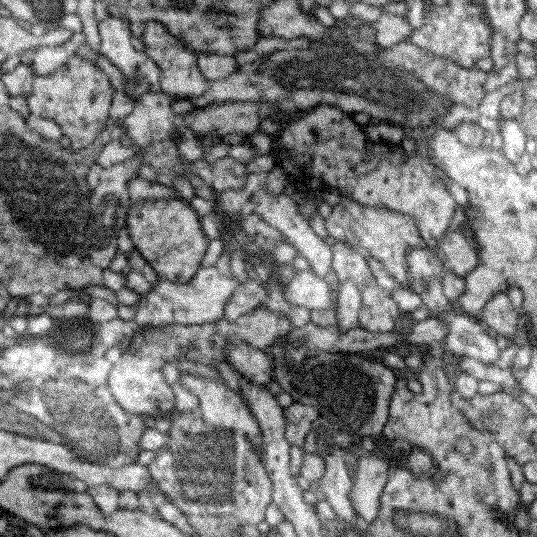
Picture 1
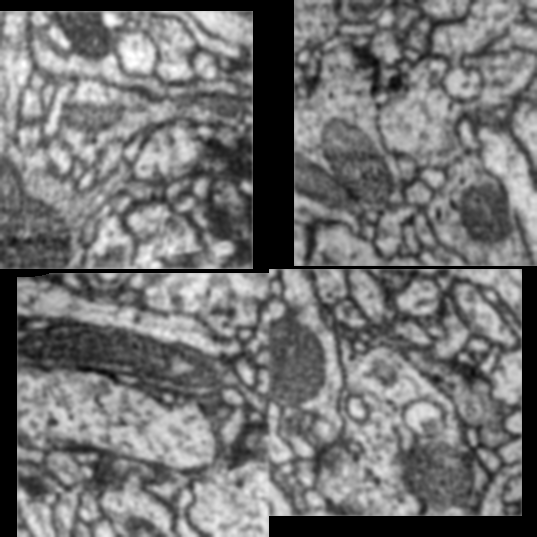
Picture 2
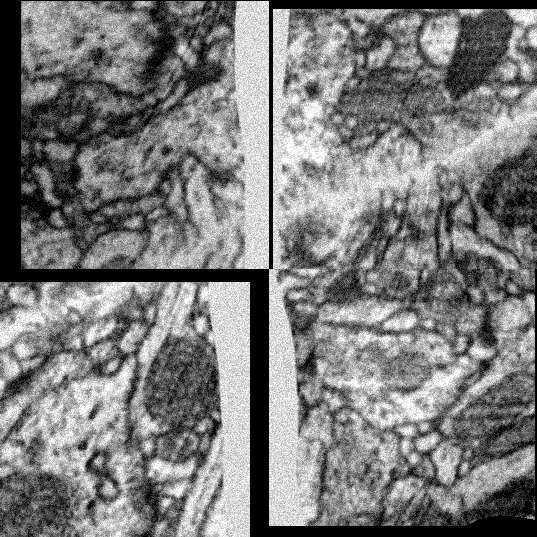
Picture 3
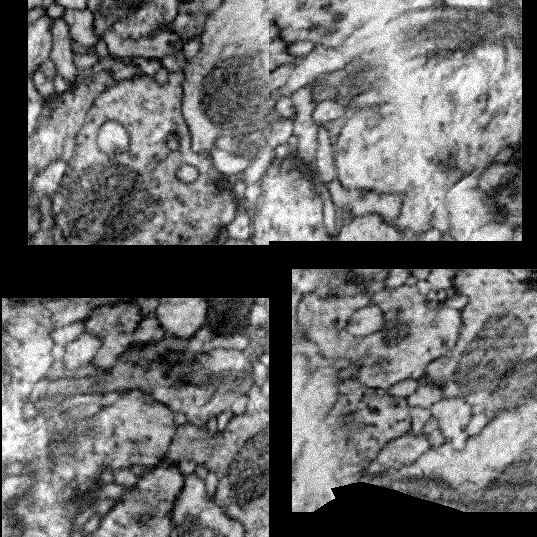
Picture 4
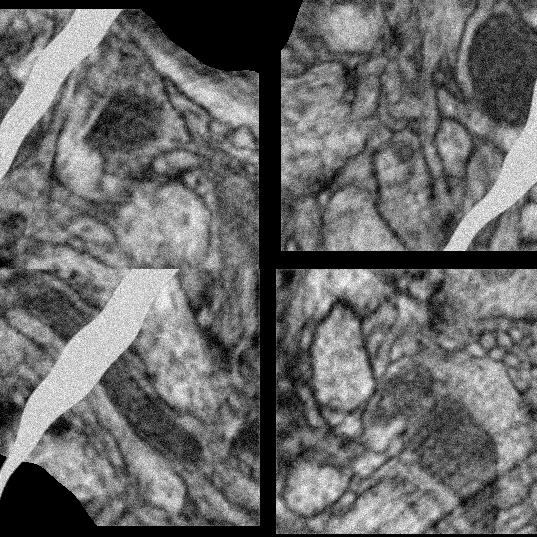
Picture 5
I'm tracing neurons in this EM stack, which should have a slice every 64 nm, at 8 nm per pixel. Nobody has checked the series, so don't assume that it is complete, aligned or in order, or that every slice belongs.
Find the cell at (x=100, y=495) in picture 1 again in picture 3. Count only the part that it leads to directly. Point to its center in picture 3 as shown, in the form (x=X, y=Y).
(x=447, y=458)

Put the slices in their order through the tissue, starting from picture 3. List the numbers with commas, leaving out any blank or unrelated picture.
3, 4, 2, 5, 1

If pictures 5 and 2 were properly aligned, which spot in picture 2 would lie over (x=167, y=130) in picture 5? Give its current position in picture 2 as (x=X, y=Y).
(x=448, y=220)

